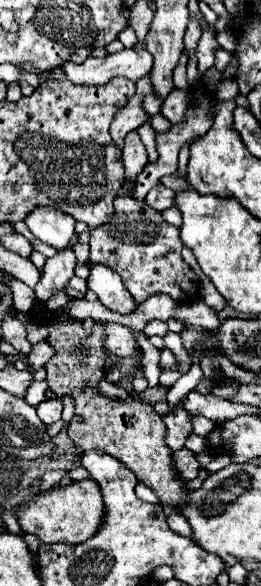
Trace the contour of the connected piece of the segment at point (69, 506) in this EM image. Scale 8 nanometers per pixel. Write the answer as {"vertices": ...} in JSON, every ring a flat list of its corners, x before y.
{"vertices":[[84,479,78,483,68,483,64,487,56,487,48,493,38,495,34,501,22,505,16,511,16,519,24,533,32,533,40,539,40,543,82,543,90,539,102,525,104,503,100,495,100,487,92,479]]}

